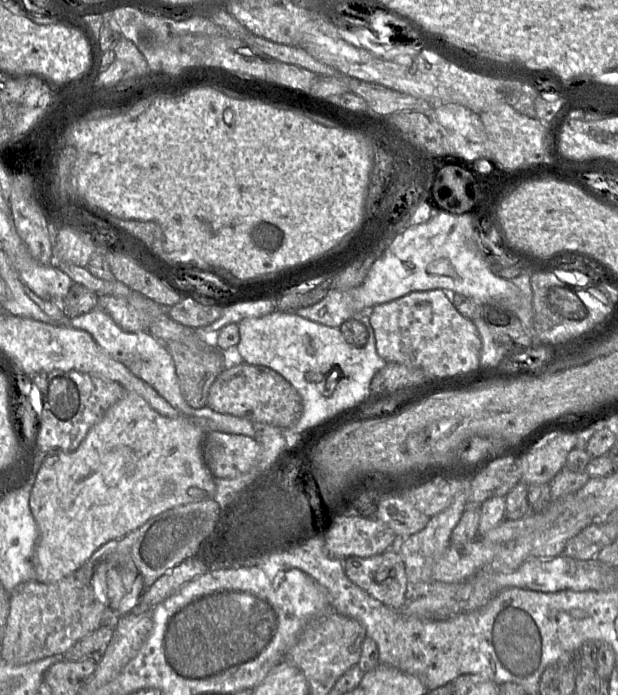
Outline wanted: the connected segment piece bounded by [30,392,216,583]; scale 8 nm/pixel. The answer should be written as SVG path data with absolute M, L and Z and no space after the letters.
M126 392L124 397L111 406L102 419L89 430L75 451L44 452L46 457L37 473L30 495L30 509L39 531L39 539L34 552L35 580L40 583L56 583L82 566L101 546L112 540L120 539L130 531L144 524L151 517L179 505L204 499L214 499L216 491L214 476L208 469L202 455L202 441L206 432L210 431L205 431L196 426L186 417L164 417L152 409L138 394Z

